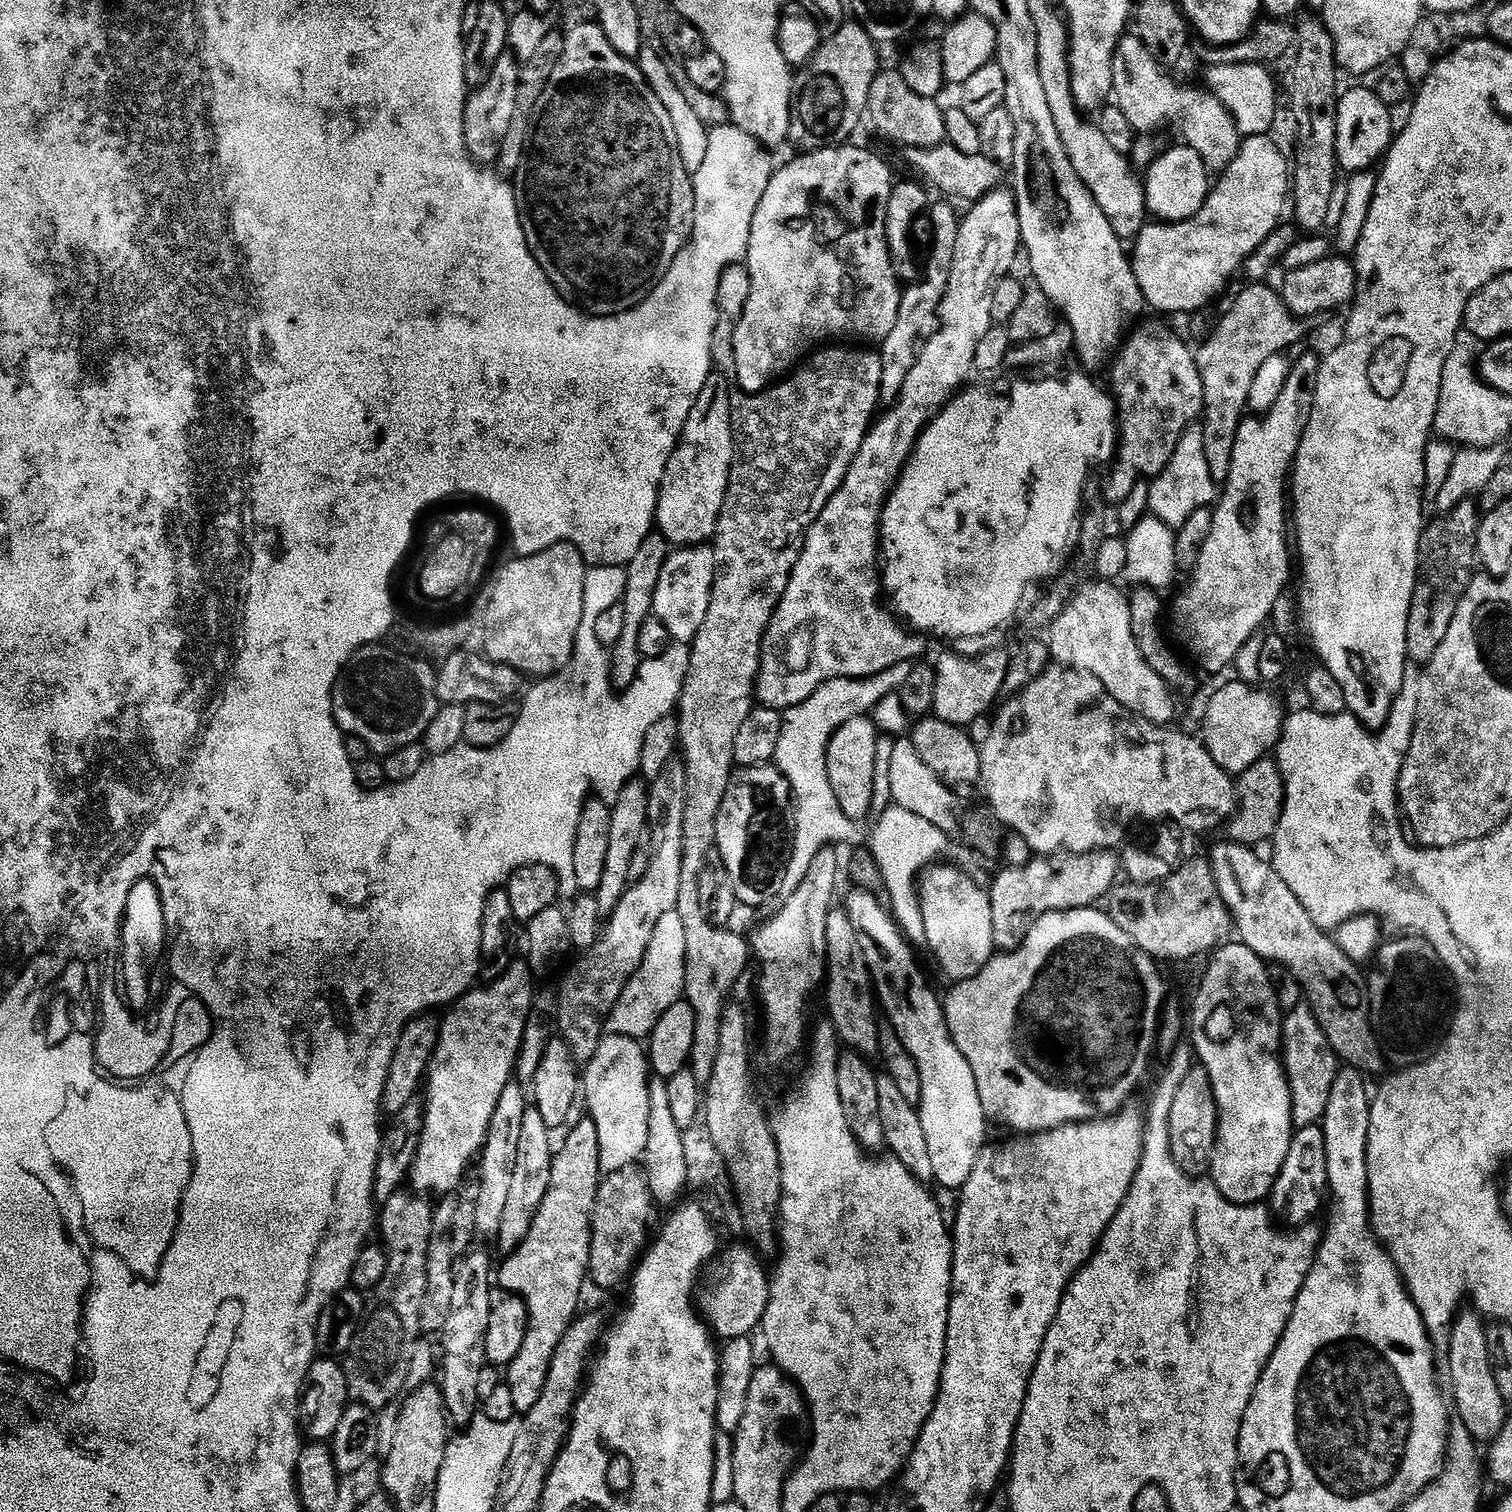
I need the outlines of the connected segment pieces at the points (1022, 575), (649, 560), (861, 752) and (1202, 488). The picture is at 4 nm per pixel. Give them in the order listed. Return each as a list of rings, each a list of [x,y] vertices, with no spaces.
[[[1079,375],[1068,376],[1065,380],[1020,380],[1005,396],[987,392],[984,388],[968,386],[957,392],[948,405],[925,426],[907,466],[888,493],[880,515],[882,592],[886,597],[887,607],[913,633],[927,634],[929,637],[941,636],[944,640],[972,640],[975,636],[988,636],[1015,618],[1016,611],[1024,600],[1024,591],[1031,584],[1036,584],[1039,580],[1048,582],[1060,575],[1069,559],[1070,545],[1085,507],[1084,491],[1088,488],[1088,479],[1095,468],[1102,467],[1104,463],[1107,465],[1115,457],[1118,447],[1115,400],[1092,381],[1095,379],[1091,375]]]
[[[650,534],[638,546],[634,558],[624,568],[625,592],[622,599],[626,626],[622,626],[622,638],[610,650],[610,671],[612,673],[612,687],[616,690],[628,688],[638,674],[642,663],[642,657],[638,650],[638,630],[642,630],[642,622],[646,622],[648,616],[653,615],[654,594],[658,590],[658,578],[662,574],[662,566],[666,566],[666,558],[670,551],[670,545],[663,536]]]
[[[868,716],[850,718],[828,743],[828,777],[830,786],[834,790],[834,798],[838,798],[838,806],[842,806],[842,814],[846,818],[867,821],[868,811],[872,808],[872,799],[876,796],[878,777],[874,774],[874,756],[877,753],[877,743],[881,736],[876,723]]]
[[[1203,423],[1191,424],[1182,434],[1178,446],[1174,450],[1174,458],[1166,466],[1166,470],[1149,483],[1148,512],[1160,519],[1166,526],[1179,530],[1186,518],[1194,514],[1194,510],[1212,508],[1218,500],[1218,485],[1210,474],[1210,465],[1206,462],[1206,442],[1204,441]]]

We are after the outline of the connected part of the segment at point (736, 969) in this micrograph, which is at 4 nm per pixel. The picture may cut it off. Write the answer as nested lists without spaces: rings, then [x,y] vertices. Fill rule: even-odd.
[[[856,346],[825,348],[828,348],[825,352],[817,351],[809,355],[791,375],[775,386],[763,392],[741,395],[735,401],[732,432],[736,435],[736,458],[728,479],[726,498],[722,502],[716,535],[710,541],[716,563],[710,610],[706,610],[702,630],[698,630],[695,640],[691,641],[690,670],[686,674],[678,705],[678,748],[681,753],[684,751],[682,763],[686,770],[686,819],[682,821],[682,884],[674,910],[682,918],[684,927],[682,992],[696,1019],[690,1071],[702,1086],[707,1085],[714,1070],[714,1058],[718,1058],[718,1034],[722,1027],[724,1006],[731,997],[728,995],[736,979],[747,970],[748,960],[750,964],[749,941],[745,937],[743,940],[735,936],[727,927],[716,927],[707,921],[698,898],[699,875],[702,874],[708,852],[716,847],[718,810],[732,780],[734,737],[754,707],[760,644],[764,641],[764,631],[768,629],[772,611],[778,606],[782,594],[786,594],[786,586],[804,548],[804,538],[809,528],[818,514],[822,514],[826,502],[830,502],[830,498],[840,489],[848,467],[852,465],[864,435],[877,415],[876,404],[881,401],[882,362],[879,351],[859,352]]]

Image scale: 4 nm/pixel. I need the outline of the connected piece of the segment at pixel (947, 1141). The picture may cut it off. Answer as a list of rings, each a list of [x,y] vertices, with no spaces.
[[[852,892],[846,911],[872,975],[875,999],[882,1012],[884,1007],[887,1023],[896,1031],[917,1066],[918,1078],[922,1082],[918,1113],[922,1131],[926,1134],[930,1166],[933,1167],[932,1180],[944,1188],[959,1190],[970,1178],[976,1160],[986,1146],[984,1139],[990,1127],[978,1098],[974,1070],[970,1070],[970,1062],[966,1062],[962,1050],[958,1050],[948,1033],[941,997],[936,997],[935,990],[928,985],[923,970],[916,965],[911,946],[880,905],[879,898],[872,892]]]

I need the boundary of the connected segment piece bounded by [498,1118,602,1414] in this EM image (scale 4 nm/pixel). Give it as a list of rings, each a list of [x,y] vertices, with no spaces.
[[[590,1118],[583,1119],[567,1129],[569,1132],[564,1145],[561,1148],[559,1145],[558,1151],[552,1157],[550,1190],[546,1190],[546,1198],[542,1198],[542,1206],[538,1206],[538,1214],[526,1238],[513,1252],[503,1257],[504,1261],[501,1264],[498,1264],[498,1280],[500,1276],[500,1284],[505,1288],[503,1291],[519,1296],[528,1311],[528,1329],[526,1339],[522,1341],[522,1350],[518,1350],[518,1358],[514,1358],[514,1362],[506,1368],[506,1382],[510,1386],[516,1411],[520,1414],[534,1410],[538,1398],[542,1398],[542,1386],[546,1386],[546,1374],[550,1370],[554,1350],[558,1350],[558,1342],[562,1342],[562,1334],[566,1334],[566,1330],[581,1311],[580,1291],[584,1288],[584,1280],[586,1284],[590,1276],[588,1263],[592,1245],[592,1211],[600,1189],[602,1173],[598,1150],[598,1126],[594,1126]]]

